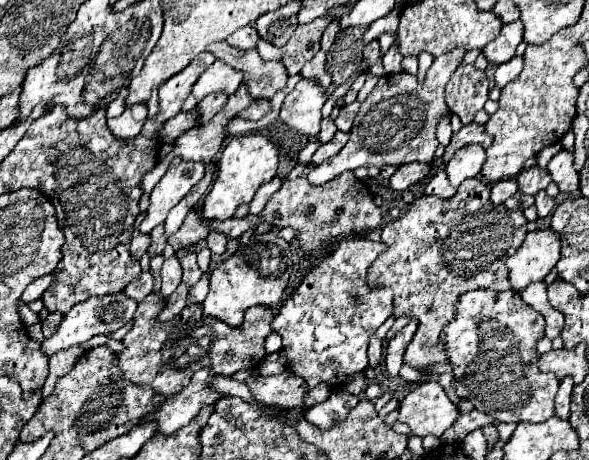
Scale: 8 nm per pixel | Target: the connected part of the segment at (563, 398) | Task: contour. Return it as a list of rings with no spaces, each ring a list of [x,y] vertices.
[[[564,377],[560,381],[560,389],[556,393],[556,413],[560,419],[568,419],[570,417],[570,395],[572,395],[572,377]]]

